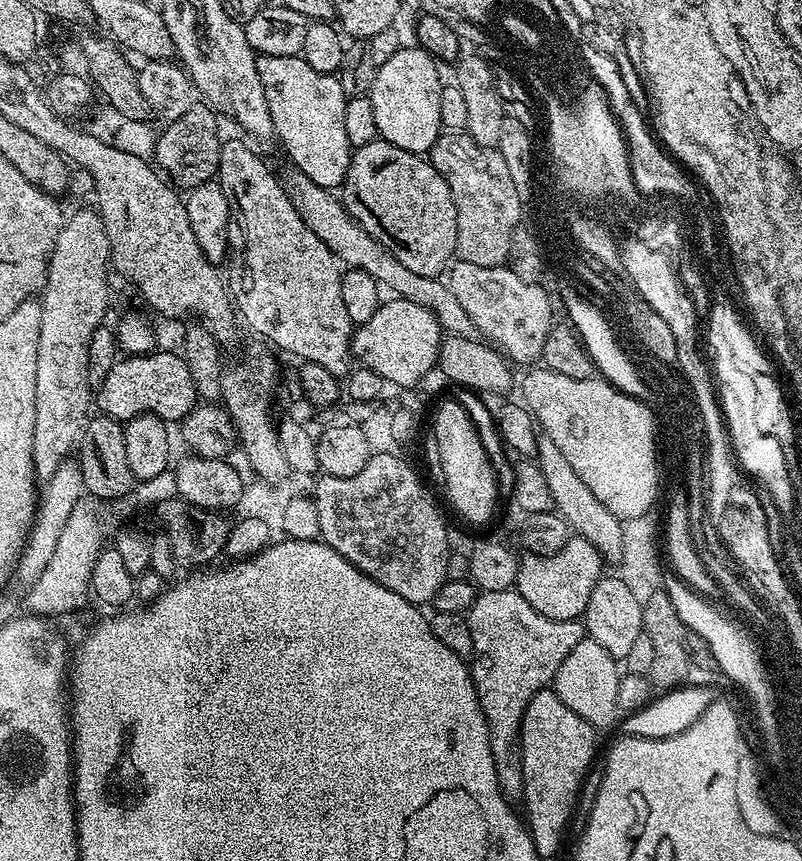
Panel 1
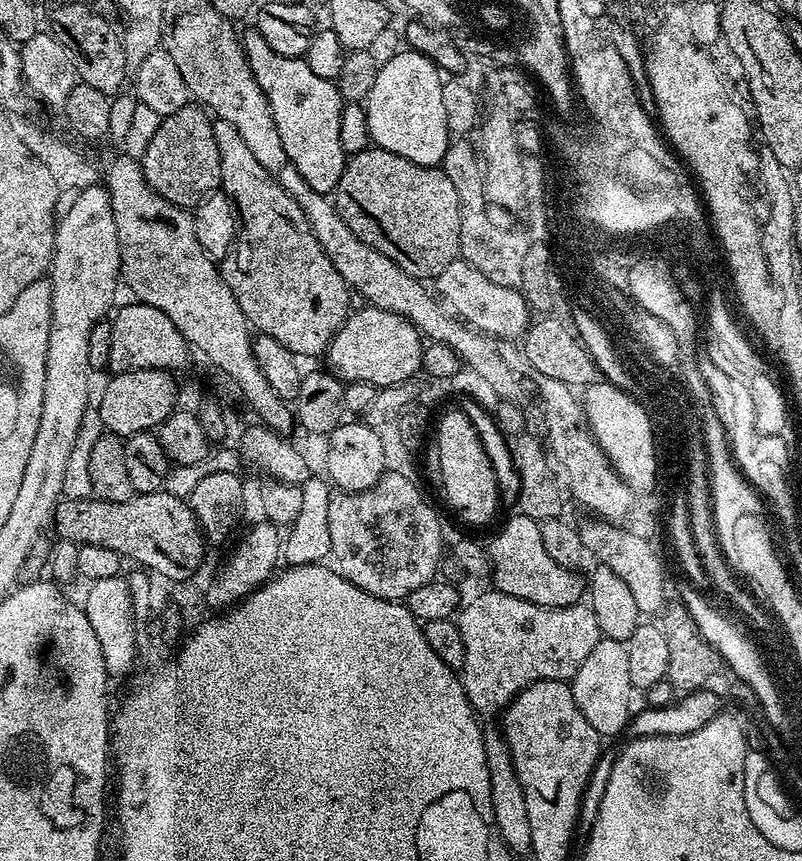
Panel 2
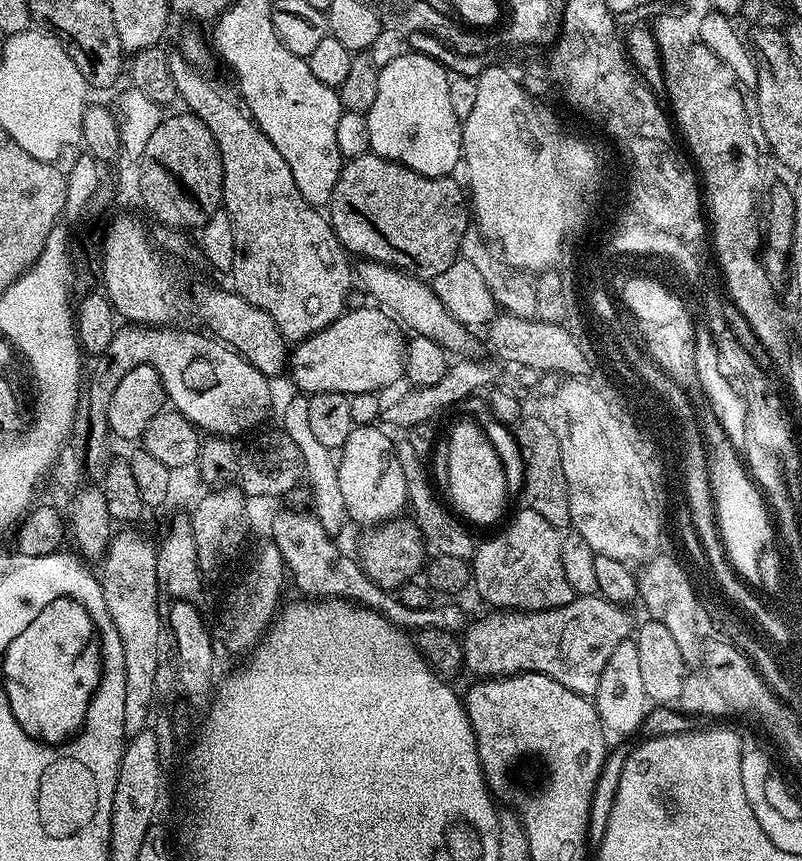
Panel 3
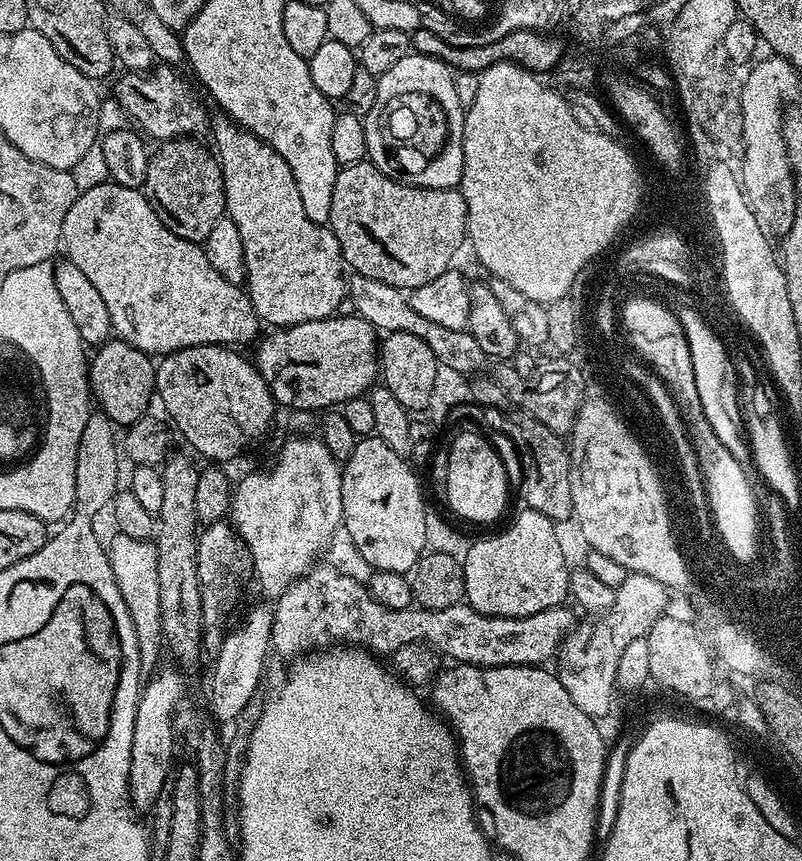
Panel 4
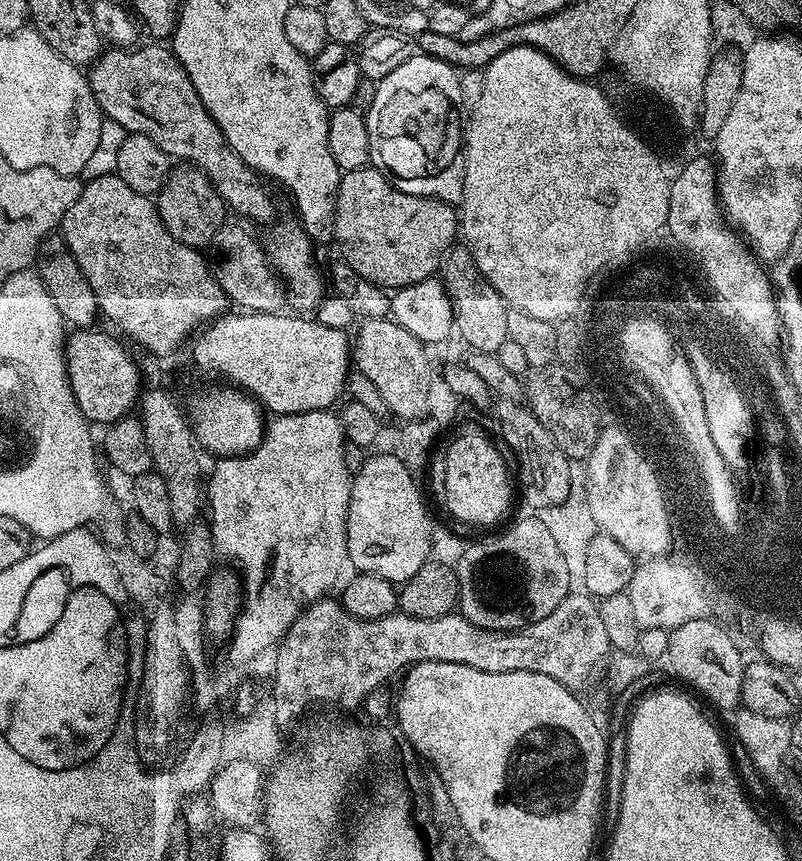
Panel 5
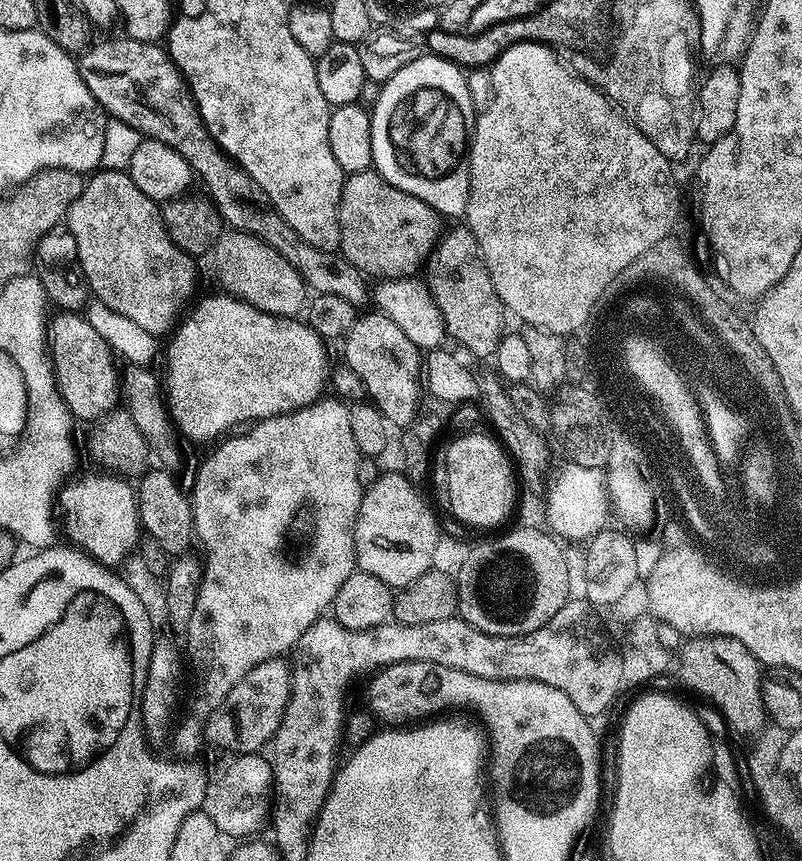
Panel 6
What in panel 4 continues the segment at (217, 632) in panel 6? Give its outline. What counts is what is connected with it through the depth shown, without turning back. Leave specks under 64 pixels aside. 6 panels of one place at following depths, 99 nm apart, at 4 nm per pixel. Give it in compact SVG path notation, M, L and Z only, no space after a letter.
M296 434L292 437L293 440L288 440L280 448L280 457L276 460L276 465L273 468L268 468L265 472L252 472L245 478L241 484L235 485L232 493L232 506L230 509L230 520L234 525L240 537L246 542L246 546L250 546L250 554L252 555L252 566L254 569L255 579L260 579L260 584L266 591L272 595L272 598L277 598L283 594L287 588L297 579L307 575L313 569L314 565L319 561L320 555L324 552L324 547L328 544L328 536L332 536L342 528L342 521L344 515L342 514L342 478L340 473L342 471L341 465L338 463L335 456L330 454L330 450L325 446L323 440L317 438L312 434Z

